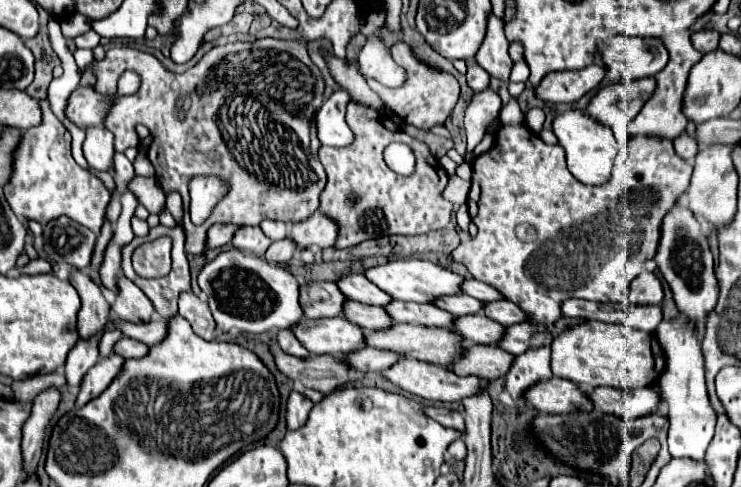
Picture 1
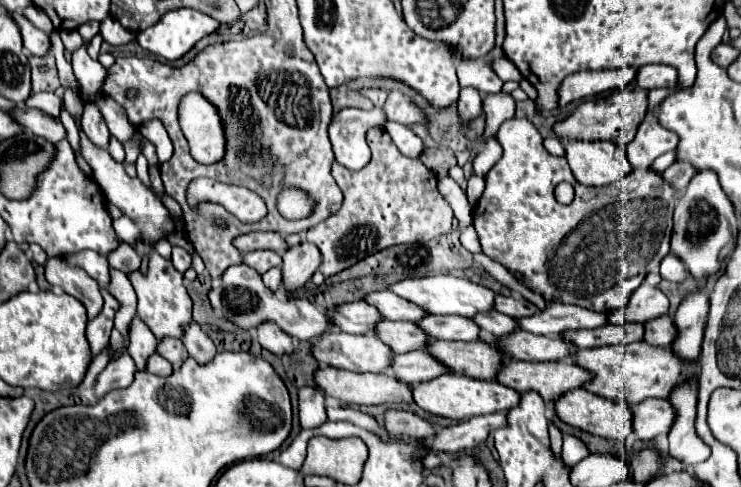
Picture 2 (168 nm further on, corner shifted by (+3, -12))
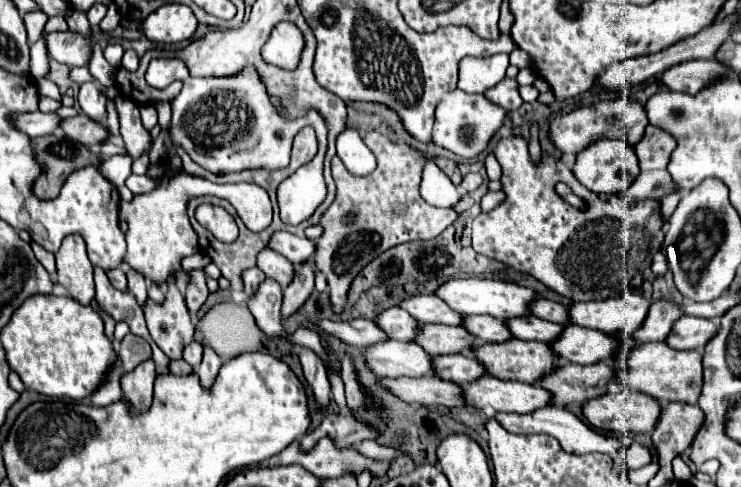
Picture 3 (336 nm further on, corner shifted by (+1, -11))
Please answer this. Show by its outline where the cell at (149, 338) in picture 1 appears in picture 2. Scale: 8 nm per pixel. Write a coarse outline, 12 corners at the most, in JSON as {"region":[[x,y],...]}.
{"region":[[165,336],[157,342],[157,354],[179,366],[185,348],[179,338]]}

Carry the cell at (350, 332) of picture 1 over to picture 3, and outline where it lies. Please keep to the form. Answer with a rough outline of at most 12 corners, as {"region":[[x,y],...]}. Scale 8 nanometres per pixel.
{"region":[[377,343],[365,359],[381,377],[433,375],[417,343]]}

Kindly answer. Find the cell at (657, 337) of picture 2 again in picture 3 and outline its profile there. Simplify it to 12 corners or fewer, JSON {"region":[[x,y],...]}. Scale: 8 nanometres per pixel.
{"region":[[683,315],[667,345],[699,349],[717,335],[711,319]]}

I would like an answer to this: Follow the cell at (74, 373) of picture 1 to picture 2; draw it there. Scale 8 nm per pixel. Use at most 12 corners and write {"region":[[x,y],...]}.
{"region":[[105,288],[105,306],[87,324],[91,358],[105,350],[119,302]]}

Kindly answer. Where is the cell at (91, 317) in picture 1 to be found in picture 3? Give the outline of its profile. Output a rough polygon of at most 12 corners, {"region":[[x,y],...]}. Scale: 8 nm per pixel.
{"region":[[79,233],[67,235],[57,259],[57,283],[89,305],[93,265]]}

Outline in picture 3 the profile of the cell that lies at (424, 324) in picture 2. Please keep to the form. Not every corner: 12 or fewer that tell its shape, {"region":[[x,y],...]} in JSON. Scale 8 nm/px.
{"region":[[473,315],[463,327],[481,345],[513,339],[507,323],[491,315]]}

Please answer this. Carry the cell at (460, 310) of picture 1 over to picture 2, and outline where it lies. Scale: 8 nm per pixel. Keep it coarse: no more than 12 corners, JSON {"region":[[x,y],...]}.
{"region":[[501,312],[471,318],[485,334],[503,336],[517,330],[515,318]]}

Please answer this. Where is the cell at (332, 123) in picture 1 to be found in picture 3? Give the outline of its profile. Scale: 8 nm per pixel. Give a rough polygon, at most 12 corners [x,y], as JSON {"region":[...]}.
{"region":[[355,129],[337,137],[337,155],[351,175],[375,171],[375,159]]}

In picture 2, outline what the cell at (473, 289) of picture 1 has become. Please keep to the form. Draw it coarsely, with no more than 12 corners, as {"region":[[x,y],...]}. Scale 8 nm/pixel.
{"region":[[495,296],[493,308],[513,318],[531,316],[537,308],[527,300]]}

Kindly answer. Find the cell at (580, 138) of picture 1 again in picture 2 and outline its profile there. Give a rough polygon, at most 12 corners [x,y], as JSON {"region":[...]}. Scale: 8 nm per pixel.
{"region":[[571,140],[565,152],[583,186],[613,184],[631,170],[615,142]]}

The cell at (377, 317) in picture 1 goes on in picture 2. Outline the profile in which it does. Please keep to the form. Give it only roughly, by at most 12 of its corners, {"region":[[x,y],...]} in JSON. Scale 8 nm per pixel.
{"region":[[381,320],[373,332],[393,354],[423,350],[413,322]]}

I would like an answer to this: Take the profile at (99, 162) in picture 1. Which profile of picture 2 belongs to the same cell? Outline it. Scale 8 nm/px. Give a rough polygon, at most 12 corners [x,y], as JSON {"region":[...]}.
{"region":[[85,102],[81,126],[97,148],[107,148],[111,134],[91,102]]}

